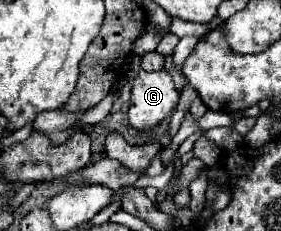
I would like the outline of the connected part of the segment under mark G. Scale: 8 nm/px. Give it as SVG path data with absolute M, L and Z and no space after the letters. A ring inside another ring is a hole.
M139 65L133 66L136 68L132 68L133 93L127 117L133 129L149 131L173 113L179 103L179 91L167 71L147 73Z

